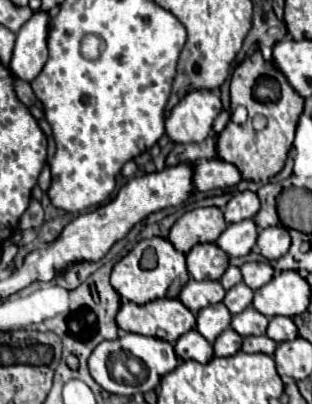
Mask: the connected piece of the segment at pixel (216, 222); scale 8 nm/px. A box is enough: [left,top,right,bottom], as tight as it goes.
[170,208,226,254]

